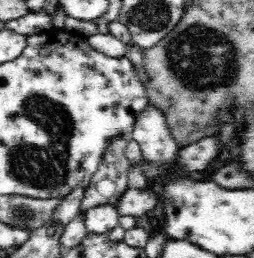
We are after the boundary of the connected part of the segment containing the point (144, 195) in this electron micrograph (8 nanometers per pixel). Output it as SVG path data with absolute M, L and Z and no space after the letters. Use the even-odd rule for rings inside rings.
M129 187L122 194L116 208L120 216L130 216L135 219L150 214L158 206L158 202L160 202L160 196L156 195L156 191L152 188Z

